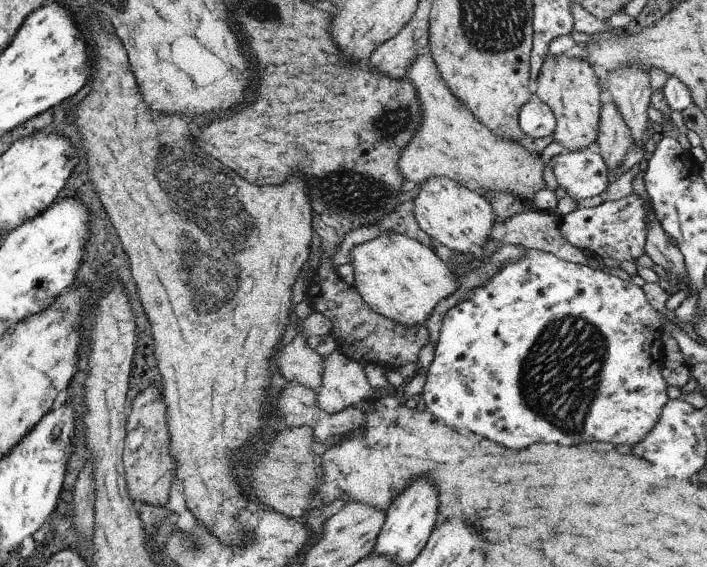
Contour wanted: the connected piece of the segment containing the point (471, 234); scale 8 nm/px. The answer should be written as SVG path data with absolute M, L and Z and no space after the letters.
M432 177L421 185L421 190L414 200L413 213L418 226L433 240L448 246L450 250L470 255L475 244L484 245L490 239L492 226L498 216L488 196L477 191L470 191L450 177Z

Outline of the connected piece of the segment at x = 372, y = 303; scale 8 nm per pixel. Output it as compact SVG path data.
M373 231L369 239L353 250L352 264L355 270L353 285L374 312L405 327L419 327L431 317L436 305L448 298L459 287L459 276L442 261L431 247L405 237L400 233Z

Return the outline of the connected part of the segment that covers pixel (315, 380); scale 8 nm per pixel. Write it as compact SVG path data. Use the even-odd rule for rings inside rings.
M302 334L288 345L281 345L275 356L274 366L278 366L288 382L317 389L322 384L325 358L308 347Z

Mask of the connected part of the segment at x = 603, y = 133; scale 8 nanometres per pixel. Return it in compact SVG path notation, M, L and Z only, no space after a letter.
M614 103L601 108L596 142L610 178L610 175L617 174L634 145L633 134Z

